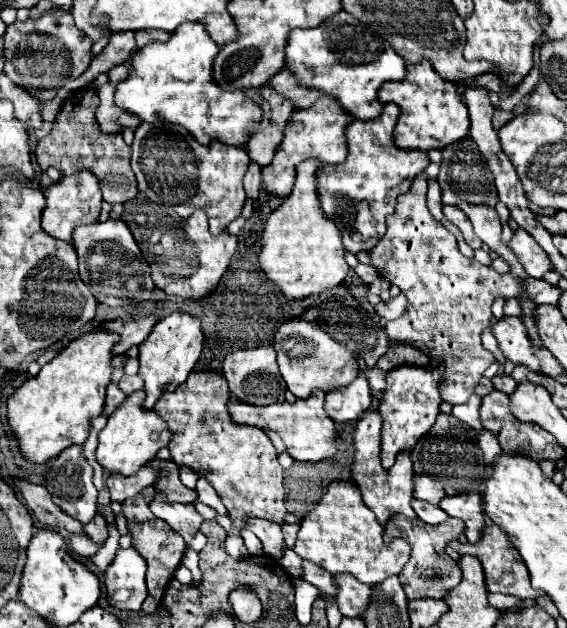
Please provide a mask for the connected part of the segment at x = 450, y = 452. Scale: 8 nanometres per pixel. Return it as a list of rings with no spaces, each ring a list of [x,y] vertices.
[[[452,414],[438,416],[430,432],[426,432],[426,436],[422,436],[414,446],[412,462],[414,462],[414,496],[432,504],[440,504],[444,496],[478,490],[486,476],[486,464],[482,450],[478,446],[476,432],[468,424],[456,420]]]

